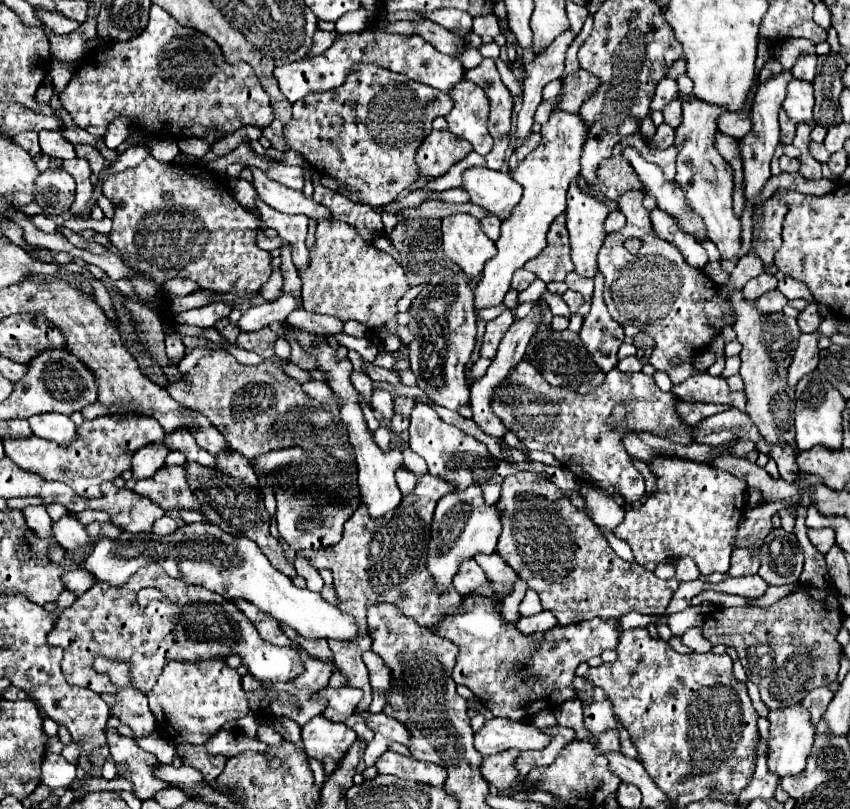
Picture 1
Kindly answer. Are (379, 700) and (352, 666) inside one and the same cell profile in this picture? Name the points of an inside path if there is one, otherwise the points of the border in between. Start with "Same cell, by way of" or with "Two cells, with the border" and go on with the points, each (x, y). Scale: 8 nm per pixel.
Two cells, with the border (369, 709), (373, 700), (373, 692), (369, 681), (369, 672), (362, 660), (362, 656), (364, 652), (371, 650)

